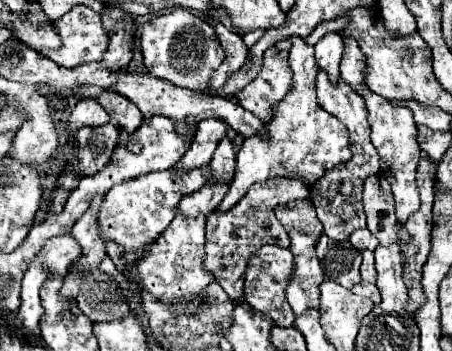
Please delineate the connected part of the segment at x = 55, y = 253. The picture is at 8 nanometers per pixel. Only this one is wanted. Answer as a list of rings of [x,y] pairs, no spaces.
[[[70,234],[50,238],[44,244],[44,248],[36,254],[34,262],[28,266],[28,270],[22,278],[18,320],[38,320],[42,316],[42,306],[40,306],[40,288],[42,288],[42,284],[52,274],[54,276],[66,276],[68,266],[80,254],[82,254],[82,250]]]

